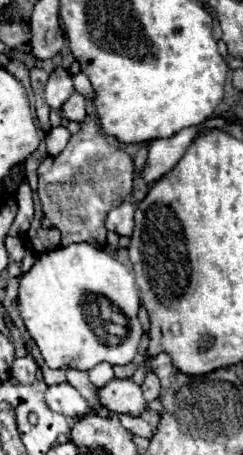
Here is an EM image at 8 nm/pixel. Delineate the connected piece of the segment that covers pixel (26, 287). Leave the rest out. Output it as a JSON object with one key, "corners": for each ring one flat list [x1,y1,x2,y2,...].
{"corners":[[87,242,39,254,35,264,19,278,17,308,49,368,91,370,101,362,123,366,139,352,143,328,137,320,135,274]]}

